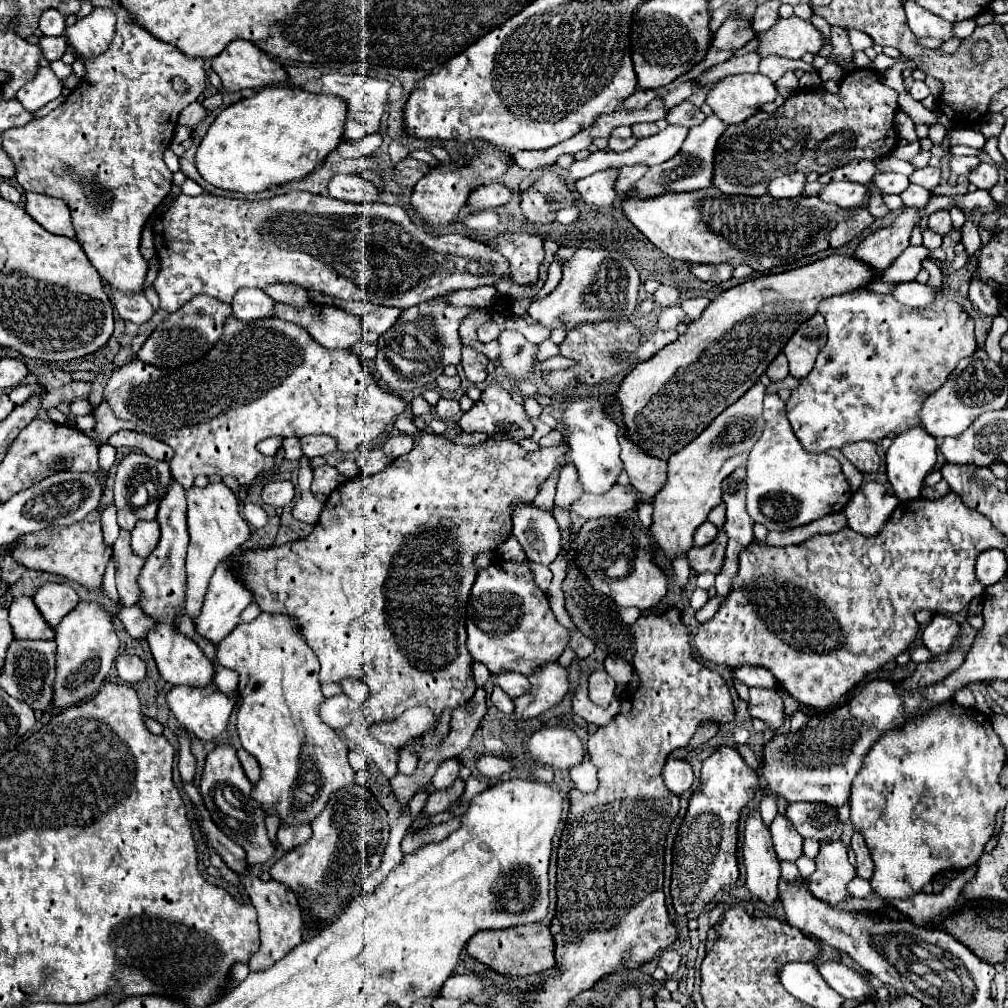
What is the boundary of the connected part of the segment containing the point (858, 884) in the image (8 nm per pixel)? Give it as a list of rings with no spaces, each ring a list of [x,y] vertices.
[[[855,876],[855,878],[847,884],[847,890],[849,890],[849,894],[855,896],[855,898],[865,898],[867,894],[873,892],[869,880],[863,880],[863,878],[859,878],[859,876]]]

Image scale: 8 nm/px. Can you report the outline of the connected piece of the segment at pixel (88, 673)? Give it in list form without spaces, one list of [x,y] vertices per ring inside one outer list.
[[[79,602],[79,606],[71,610],[71,614],[67,614],[55,628],[57,632],[57,638],[55,638],[57,676],[55,676],[55,702],[53,702],[55,708],[75,706],[83,702],[83,698],[93,696],[101,688],[105,676],[109,674],[119,654],[117,652],[119,638],[115,636],[111,620],[113,620],[113,614],[103,606],[95,602]]]

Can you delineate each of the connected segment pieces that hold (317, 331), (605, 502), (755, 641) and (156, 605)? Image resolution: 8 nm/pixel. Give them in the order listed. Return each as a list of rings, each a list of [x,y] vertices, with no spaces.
[[[275,302],[275,318],[295,322],[303,326],[321,346],[351,348],[363,340],[363,324],[359,316],[349,314],[335,306],[317,306],[309,302],[307,306],[293,306],[285,302]]]
[[[615,484],[609,492],[605,494],[583,494],[577,502],[571,504],[569,512],[593,520],[593,518],[603,518],[603,516],[619,516],[635,506],[635,492],[629,486]]]
[[[949,492],[947,496],[943,496],[939,500],[917,498],[917,500],[907,500],[907,502],[899,504],[895,508],[895,512],[891,514],[891,518],[887,520],[887,524],[883,526],[883,530],[875,536],[863,536],[863,534],[853,532],[851,528],[843,528],[835,534],[817,534],[817,536],[813,536],[813,538],[809,538],[809,540],[805,540],[797,546],[769,548],[769,546],[749,544],[743,550],[743,554],[739,556],[739,572],[733,580],[727,602],[719,608],[719,612],[709,622],[701,624],[701,628],[693,636],[693,644],[695,644],[695,650],[705,660],[711,660],[715,664],[735,666],[735,664],[747,662],[747,664],[763,666],[763,668],[773,672],[777,682],[797,702],[801,702],[805,706],[815,706],[817,709],[828,710],[839,703],[839,698],[843,694],[847,694],[847,690],[851,690],[857,682],[861,682],[865,674],[879,670],[885,662],[893,660],[895,656],[899,656],[901,652],[905,652],[909,648],[909,644],[913,642],[913,638],[917,634],[917,622],[915,622],[917,610],[929,610],[932,614],[957,614],[975,596],[979,596],[983,592],[983,588],[979,588],[979,580],[975,578],[975,558],[987,548],[1003,550],[1005,546],[1007,546],[1007,542],[1003,542],[1003,536],[995,530],[995,526],[991,526],[991,522],[987,522],[987,518],[983,518],[983,514],[963,506],[961,498],[955,492]]]
[[[171,478],[167,494],[161,500],[159,510],[157,510],[161,540],[159,540],[157,548],[147,556],[143,572],[139,574],[139,586],[141,586],[139,606],[153,620],[165,620],[165,618],[173,616],[173,612],[183,608],[183,604],[185,604],[185,554],[187,554],[187,544],[189,544],[185,510],[187,510],[185,490],[175,478]]]

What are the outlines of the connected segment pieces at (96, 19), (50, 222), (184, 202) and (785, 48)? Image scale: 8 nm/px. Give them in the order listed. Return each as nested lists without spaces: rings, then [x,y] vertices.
[[[93,8],[85,18],[79,18],[73,26],[65,28],[65,36],[71,46],[83,56],[95,56],[107,50],[115,32],[115,14],[109,8]]]
[[[25,194],[25,212],[41,224],[51,234],[61,234],[75,238],[75,232],[71,230],[71,214],[63,200],[43,194]]]
[[[291,192],[269,200],[179,194],[171,208],[155,220],[153,234],[161,260],[161,270],[153,286],[159,294],[161,308],[167,312],[179,310],[195,294],[209,294],[231,304],[231,298],[239,288],[263,288],[271,282],[299,284],[307,290],[313,288],[343,300],[367,300],[405,310],[463,288],[495,286],[501,278],[511,276],[507,260],[491,246],[463,234],[429,234],[415,226],[401,206],[381,202],[353,204],[307,192]]]
[[[791,16],[779,18],[775,26],[771,26],[767,32],[757,32],[757,42],[759,46],[755,52],[761,58],[783,56],[797,60],[807,52],[817,54],[823,44],[823,38],[811,22]]]

